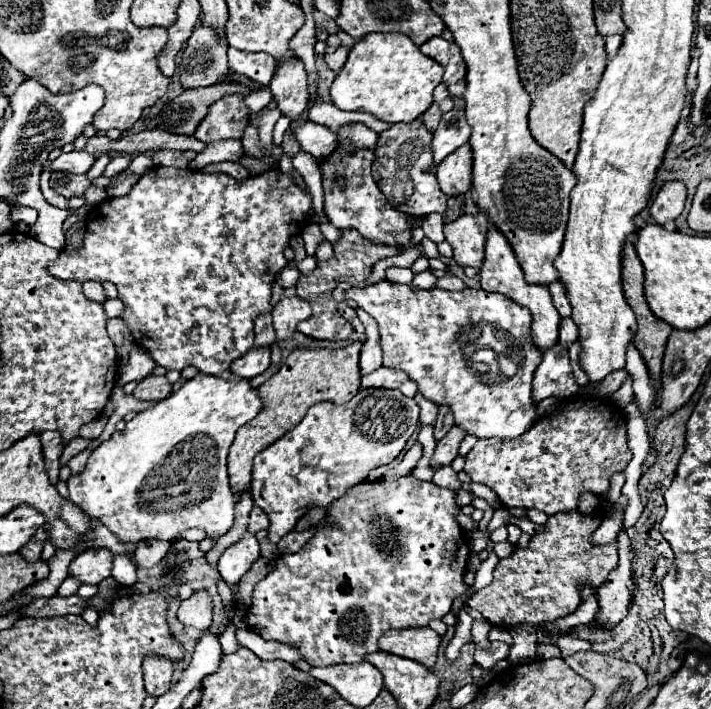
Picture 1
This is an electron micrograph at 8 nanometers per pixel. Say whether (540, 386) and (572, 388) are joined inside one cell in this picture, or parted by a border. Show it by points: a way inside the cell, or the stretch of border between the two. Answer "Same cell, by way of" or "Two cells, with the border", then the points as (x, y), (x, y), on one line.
Same cell, by way of (556, 390)

